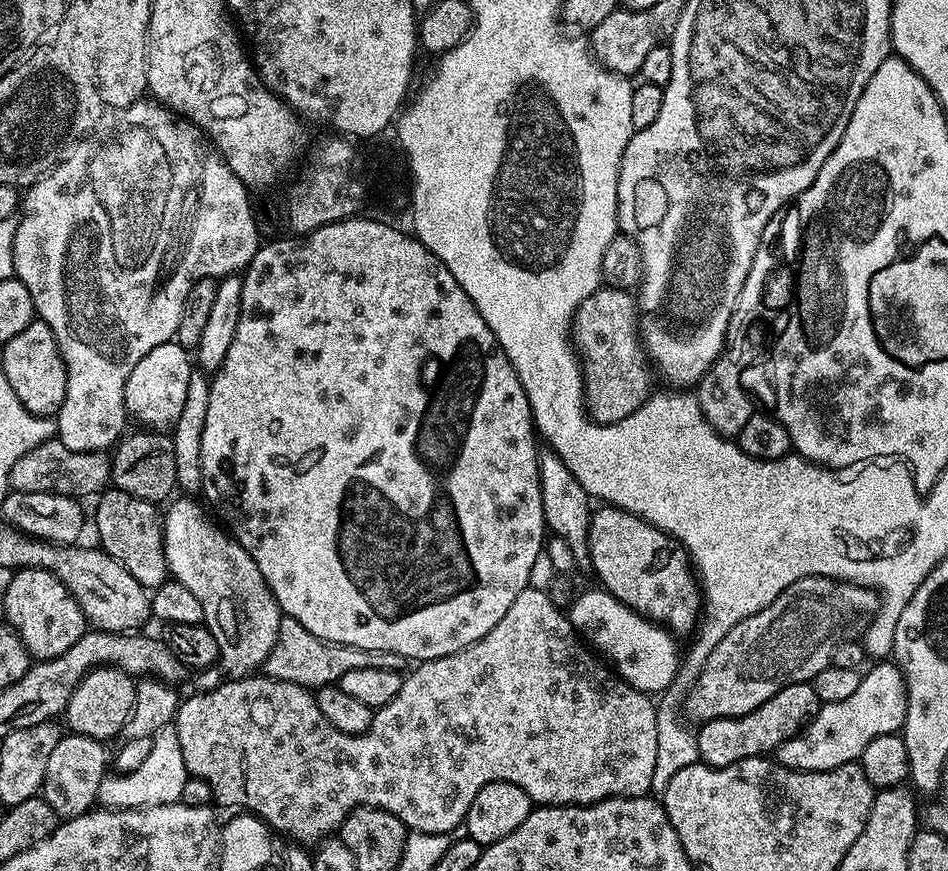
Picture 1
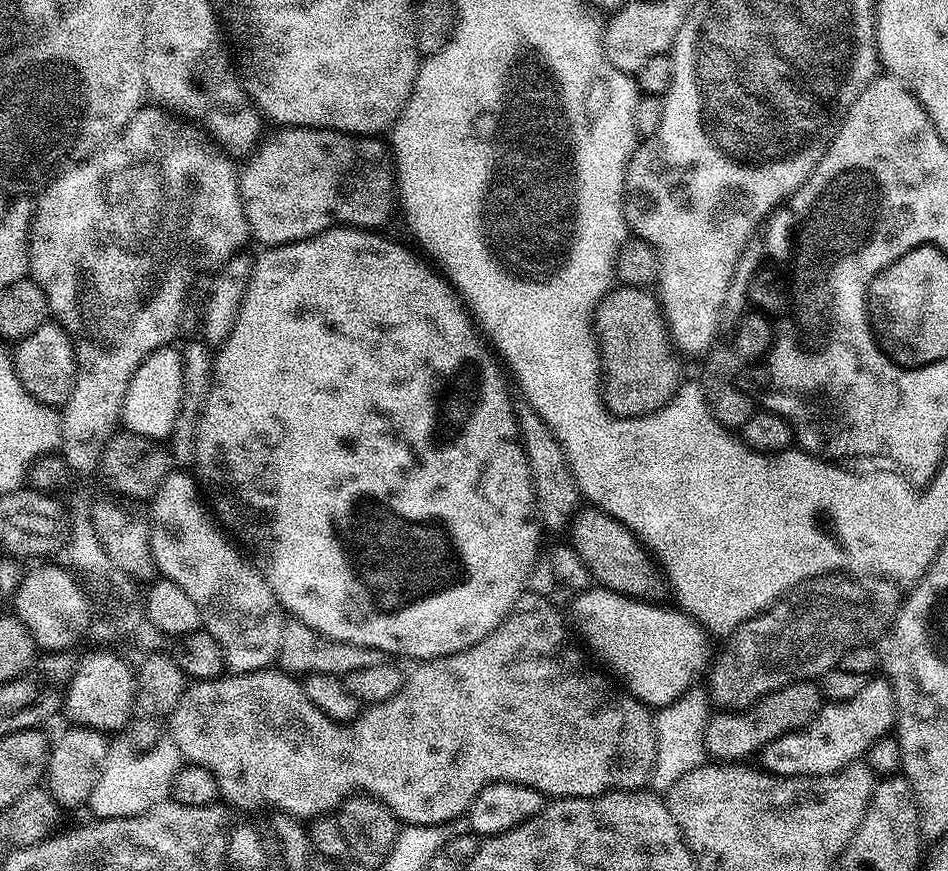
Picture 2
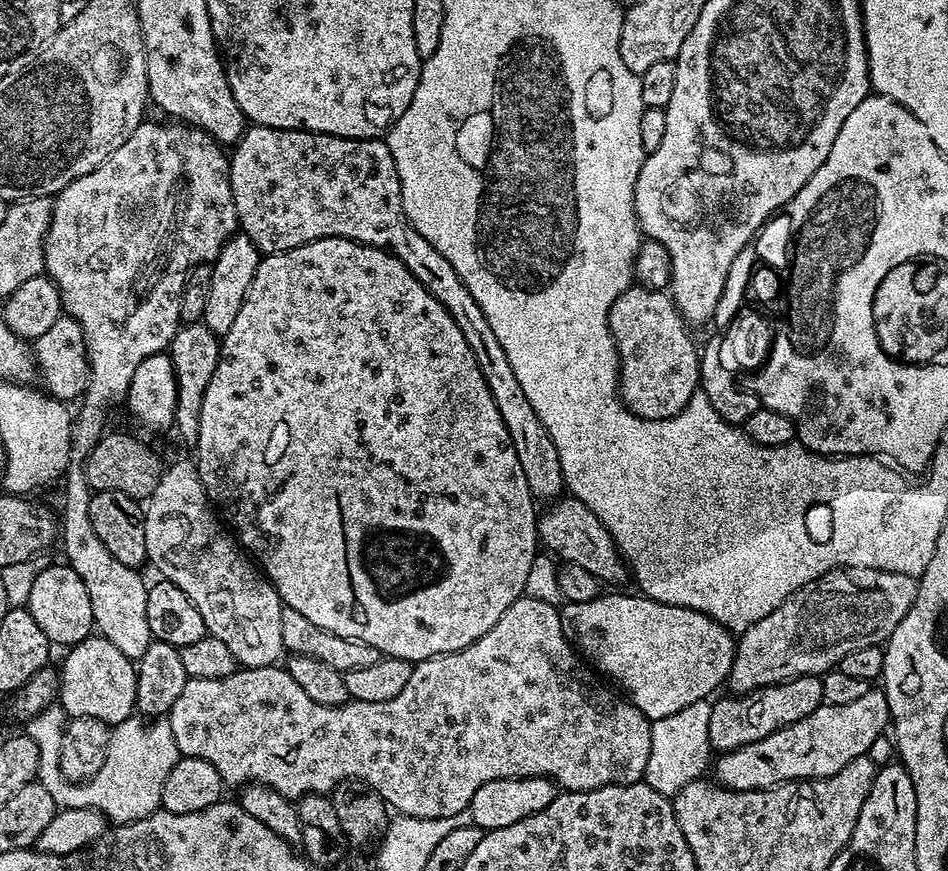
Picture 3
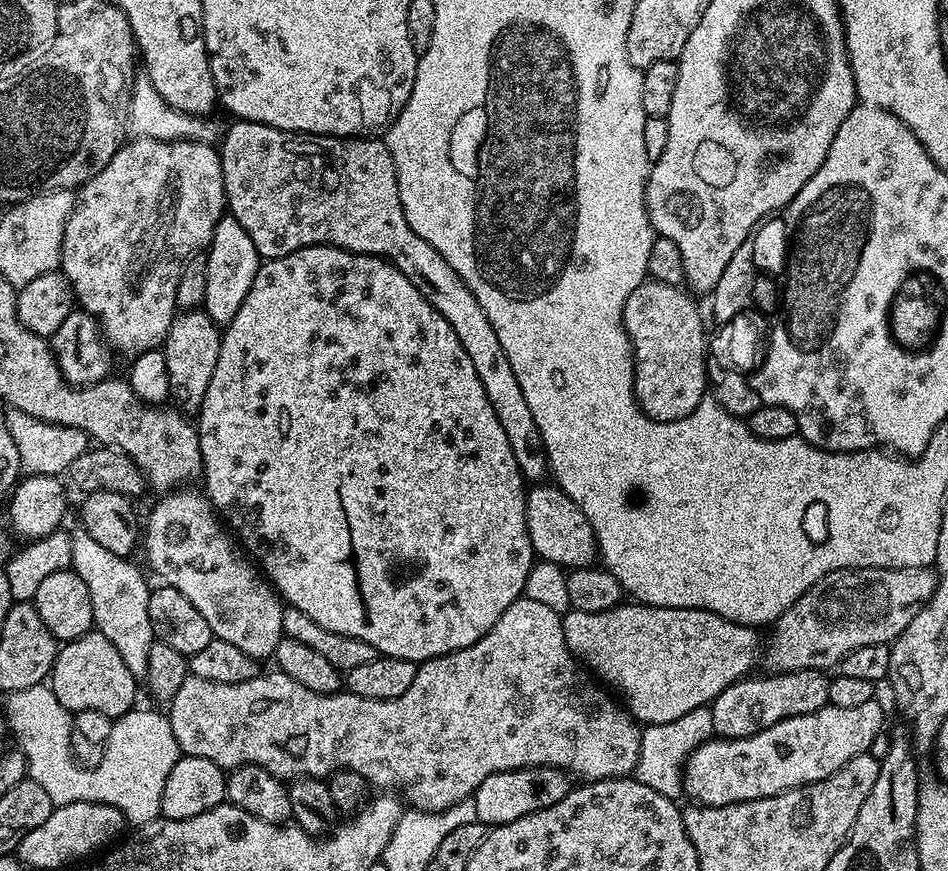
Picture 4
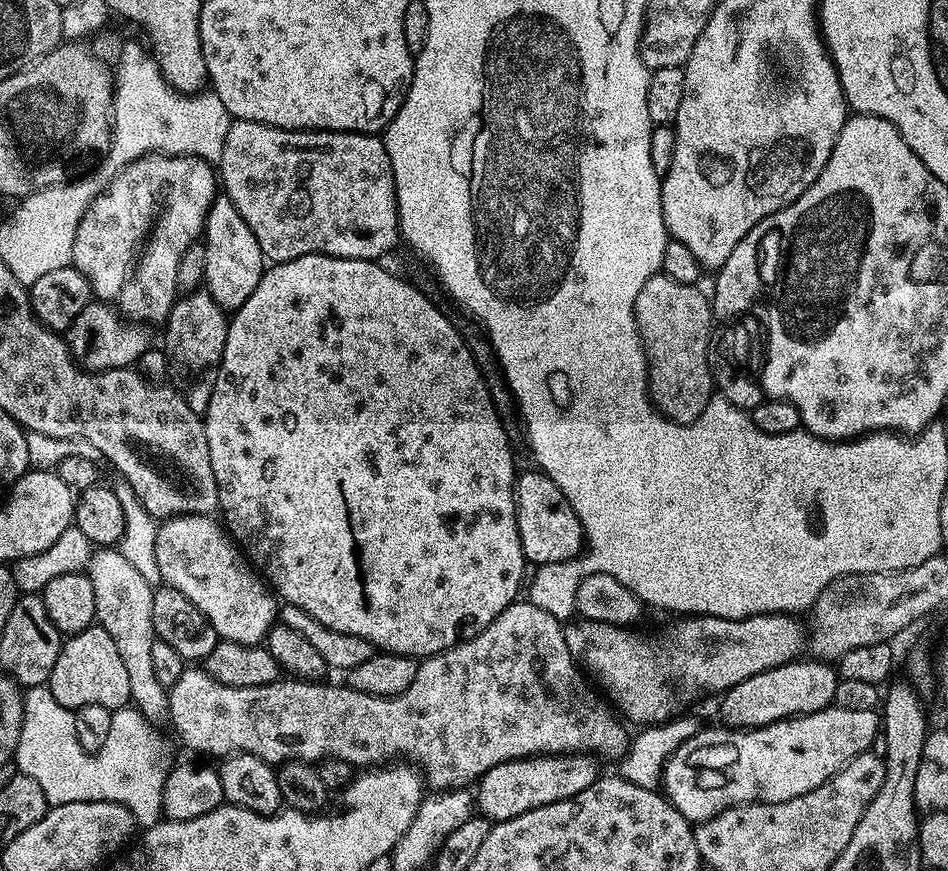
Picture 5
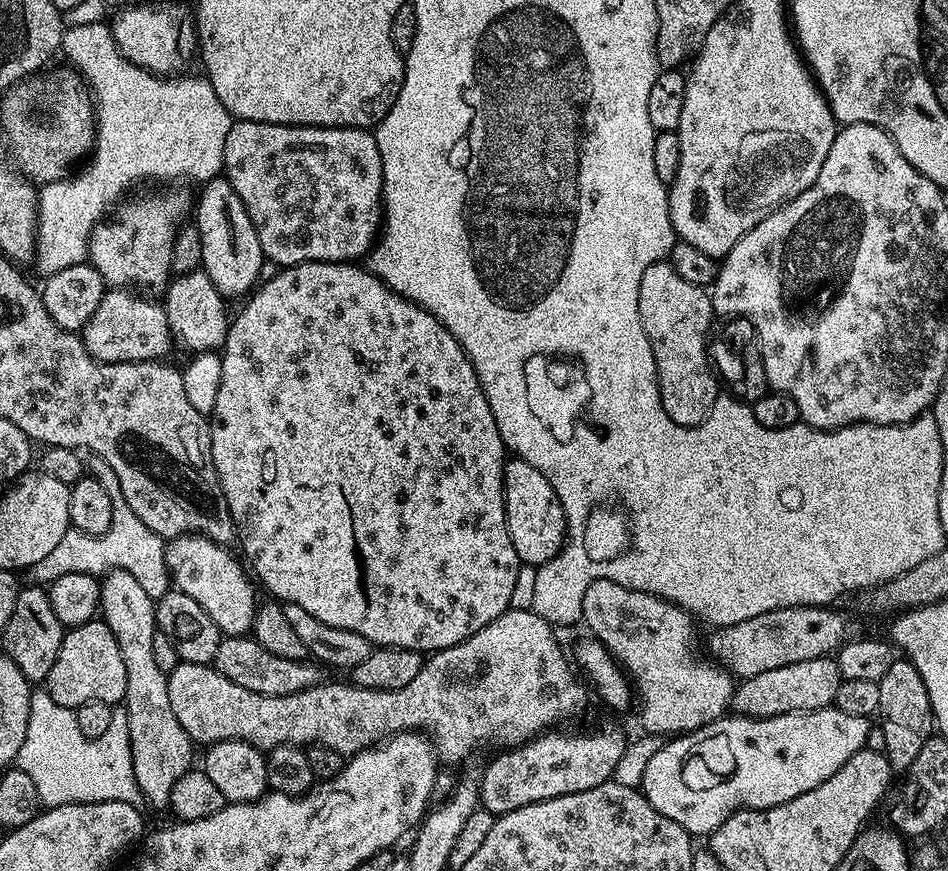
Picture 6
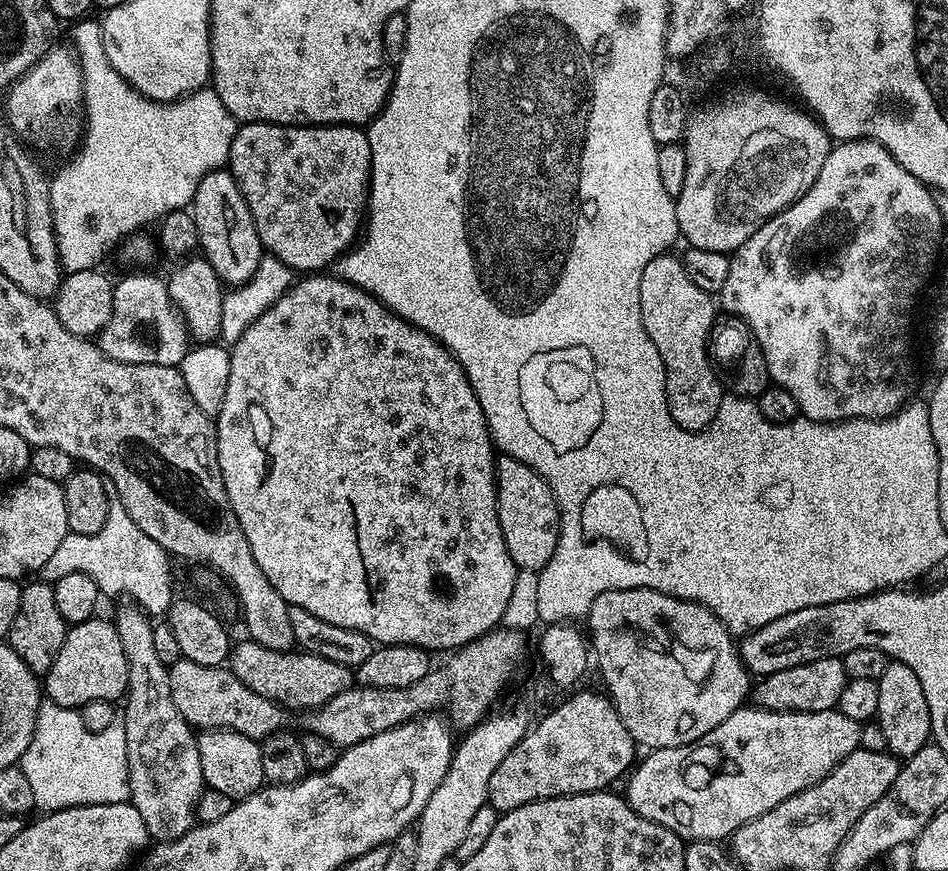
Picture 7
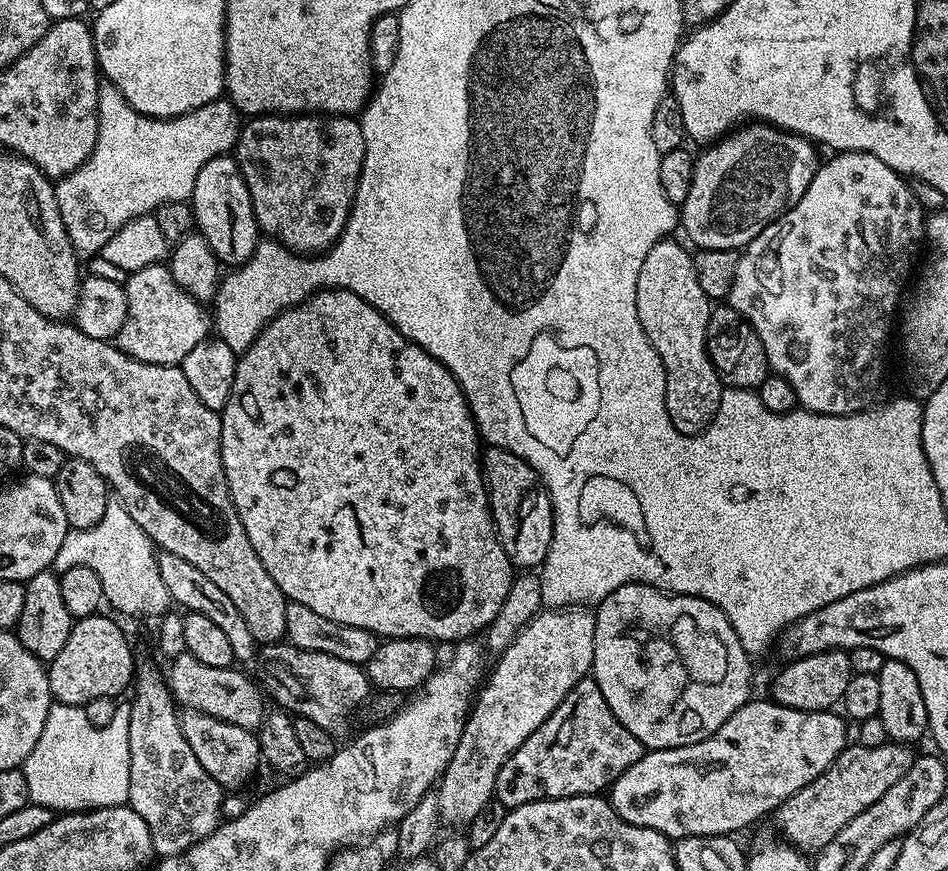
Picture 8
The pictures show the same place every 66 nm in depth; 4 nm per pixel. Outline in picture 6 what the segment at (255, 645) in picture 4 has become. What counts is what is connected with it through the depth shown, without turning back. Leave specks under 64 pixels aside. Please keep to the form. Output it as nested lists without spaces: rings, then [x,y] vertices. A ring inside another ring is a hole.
[[[181,534],[165,545],[166,566],[177,591],[194,598],[214,619],[214,624],[224,636],[243,636],[255,625],[258,599],[246,576],[247,571],[228,551],[207,536]]]

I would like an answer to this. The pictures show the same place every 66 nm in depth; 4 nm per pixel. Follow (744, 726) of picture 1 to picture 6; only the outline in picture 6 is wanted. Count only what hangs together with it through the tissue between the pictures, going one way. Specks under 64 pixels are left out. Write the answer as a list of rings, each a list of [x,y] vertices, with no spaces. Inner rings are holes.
[[[832,656],[810,658],[810,662],[794,662],[790,666],[778,666],[778,670],[765,670],[763,674],[754,674],[750,678],[740,680],[732,689],[731,711],[738,716],[753,716],[756,720],[770,718],[778,714],[791,712],[809,712],[819,708],[835,705],[838,686],[840,685],[840,671]]]

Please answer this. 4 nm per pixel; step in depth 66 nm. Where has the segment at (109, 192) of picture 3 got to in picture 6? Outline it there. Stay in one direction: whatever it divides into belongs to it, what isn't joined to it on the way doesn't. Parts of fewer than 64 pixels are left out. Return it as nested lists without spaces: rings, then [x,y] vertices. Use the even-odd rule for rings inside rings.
[[[156,192],[153,196],[130,200],[119,205],[120,220],[105,219],[92,231],[88,260],[98,270],[105,285],[129,290],[153,288],[157,294],[163,293],[173,275],[172,251],[176,231],[185,219],[184,211],[187,208],[189,211],[190,200],[188,204],[188,196],[184,192]],[[114,569],[100,580],[99,615],[110,626],[110,634],[114,634],[118,650],[122,650],[122,662],[126,662],[126,694],[122,706],[128,711],[136,785],[143,803],[167,809],[175,783],[193,767],[194,742],[182,730],[182,722],[178,722],[174,710],[170,710],[168,673],[158,670],[154,658],[154,634],[158,630],[154,600],[132,574]]]

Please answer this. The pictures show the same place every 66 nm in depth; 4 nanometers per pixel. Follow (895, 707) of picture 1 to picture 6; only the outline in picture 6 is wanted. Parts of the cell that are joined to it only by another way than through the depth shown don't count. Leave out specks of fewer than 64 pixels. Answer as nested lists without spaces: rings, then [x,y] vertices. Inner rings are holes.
[[[835,706],[778,714],[770,718],[756,720],[753,716],[725,714],[720,719],[704,724],[697,732],[681,734],[661,743],[659,750],[646,763],[642,783],[644,797],[666,818],[678,822],[693,838],[711,836],[726,818],[744,808],[773,808],[822,786],[833,774],[838,774],[858,750],[865,748],[866,734],[870,727],[869,718],[854,718],[842,714]]]

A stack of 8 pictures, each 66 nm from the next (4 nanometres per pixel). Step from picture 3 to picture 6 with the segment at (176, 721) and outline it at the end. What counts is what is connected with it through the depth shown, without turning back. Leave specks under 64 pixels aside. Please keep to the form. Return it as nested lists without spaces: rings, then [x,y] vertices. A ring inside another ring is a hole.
[[[509,607],[507,612],[494,618],[494,622],[478,630],[469,640],[431,653],[425,659],[422,670],[418,670],[418,675],[402,690],[379,692],[359,688],[351,682],[321,682],[304,692],[267,696],[254,690],[245,690],[235,682],[230,682],[230,678],[222,678],[222,674],[218,674],[218,670],[209,665],[181,662],[174,671],[168,673],[170,710],[174,710],[178,722],[182,722],[182,730],[186,730],[191,740],[200,746],[217,744],[223,740],[245,740],[261,750],[277,748],[283,744],[321,744],[351,758],[357,752],[387,740],[389,736],[423,730],[430,737],[441,765],[460,764],[483,744],[501,744],[499,747],[504,750],[514,748],[517,744],[533,740],[541,732],[563,725],[560,723],[564,719],[572,720],[575,716],[582,715],[588,704],[588,696],[590,697],[589,689],[574,671],[569,657],[568,660],[564,657],[564,652],[552,633],[555,632],[553,625],[527,607],[516,607]]]

